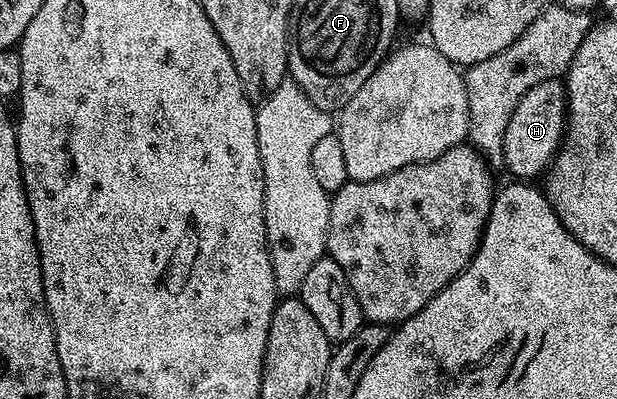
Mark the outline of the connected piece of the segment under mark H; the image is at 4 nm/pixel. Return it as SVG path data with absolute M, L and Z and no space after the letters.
M547 79L546 82L530 88L511 112L503 132L504 169L510 170L512 177L517 180L540 179L552 166L554 156L561 149L561 139L565 137L566 117L565 88L558 79Z

